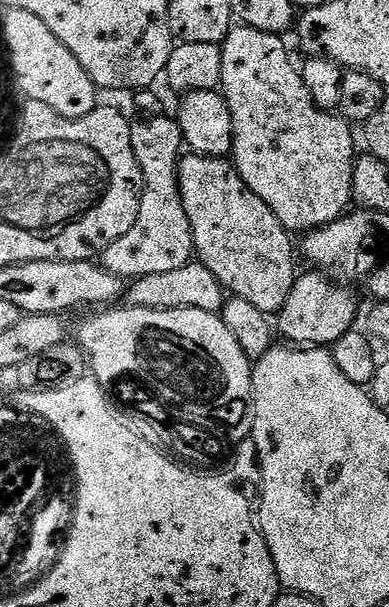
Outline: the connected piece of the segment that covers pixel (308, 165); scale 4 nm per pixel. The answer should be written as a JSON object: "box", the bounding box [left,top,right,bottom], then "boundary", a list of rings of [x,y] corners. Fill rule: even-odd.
{"box":[219,23,357,235],"boundary":[[[242,23],[236,24],[227,34],[221,46],[221,79],[219,83],[223,97],[229,103],[229,115],[233,119],[233,143],[230,156],[233,158],[235,169],[241,175],[241,179],[245,179],[249,191],[253,191],[253,195],[257,195],[257,199],[261,199],[261,203],[265,203],[269,207],[269,211],[273,211],[273,215],[277,215],[277,219],[286,227],[288,233],[306,235],[313,229],[320,229],[333,223],[338,217],[344,216],[348,212],[347,204],[350,206],[353,201],[351,192],[353,191],[353,167],[357,150],[355,150],[355,137],[351,134],[352,126],[344,121],[342,116],[317,107],[309,87],[305,87],[302,72],[297,65],[291,62],[291,57],[287,54],[287,45],[283,41],[286,40],[280,34],[257,31]]]}

